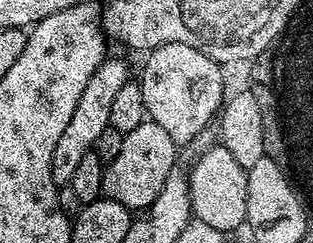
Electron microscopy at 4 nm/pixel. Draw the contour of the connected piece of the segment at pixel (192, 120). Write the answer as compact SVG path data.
M164 43L145 54L146 62L142 65L140 84L144 91L146 116L155 121L168 135L172 135L175 143L193 142L194 138L203 136L207 131L206 124L213 122L222 108L224 92L222 93L222 73L219 62L208 55L196 51L196 47L188 47L184 43Z

